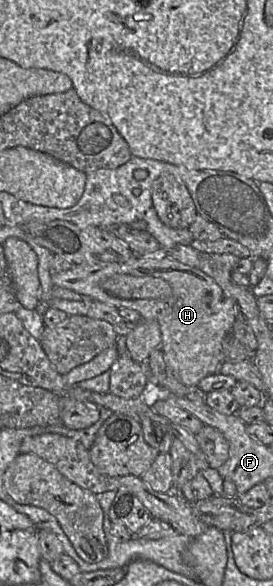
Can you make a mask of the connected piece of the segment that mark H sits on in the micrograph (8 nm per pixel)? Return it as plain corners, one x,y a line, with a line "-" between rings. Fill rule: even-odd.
163,252
150,256
133,256
124,263
73,266
64,272
54,272
52,282
55,287
72,290
116,308
133,309
142,319
157,321
162,335
160,349
164,353
165,362
173,370
173,375
187,387
196,387
203,378
218,374
220,365
225,361
223,341
231,333
236,321
236,305
233,299
225,294
213,278
-
117,274
161,278
170,284
172,295
161,299
115,298
106,293
100,284

